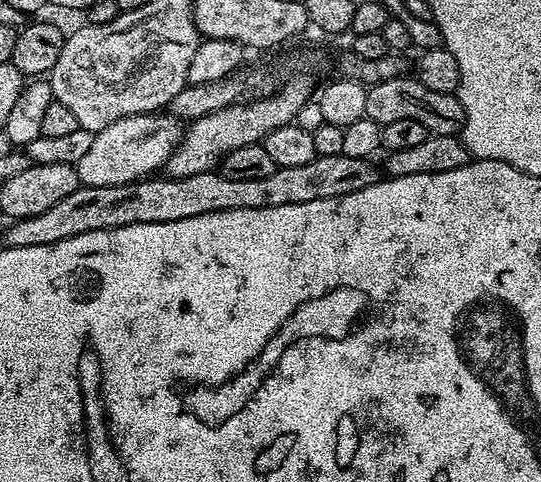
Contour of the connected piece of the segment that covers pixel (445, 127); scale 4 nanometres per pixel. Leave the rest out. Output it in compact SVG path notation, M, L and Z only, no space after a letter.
M400 75L368 88L365 95L365 117L373 119L373 123L380 127L385 123L394 123L397 119L417 119L417 123L427 128L428 134L453 137L463 128L465 111L455 93L429 91L429 87L416 81L414 76Z

